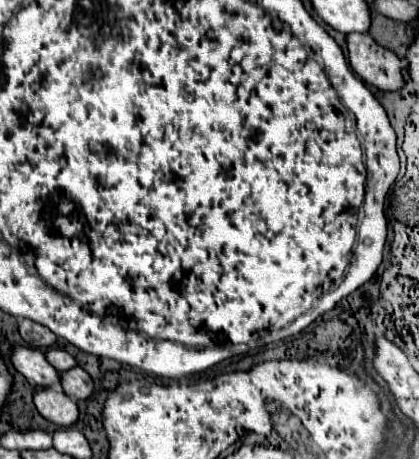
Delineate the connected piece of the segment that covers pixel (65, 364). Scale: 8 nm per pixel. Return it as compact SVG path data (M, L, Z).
M51 348L49 352L45 352L45 358L47 358L57 370L67 370L67 368L71 368L71 366L77 366L75 358L73 358L71 354L67 354L65 350L55 350L55 348Z

